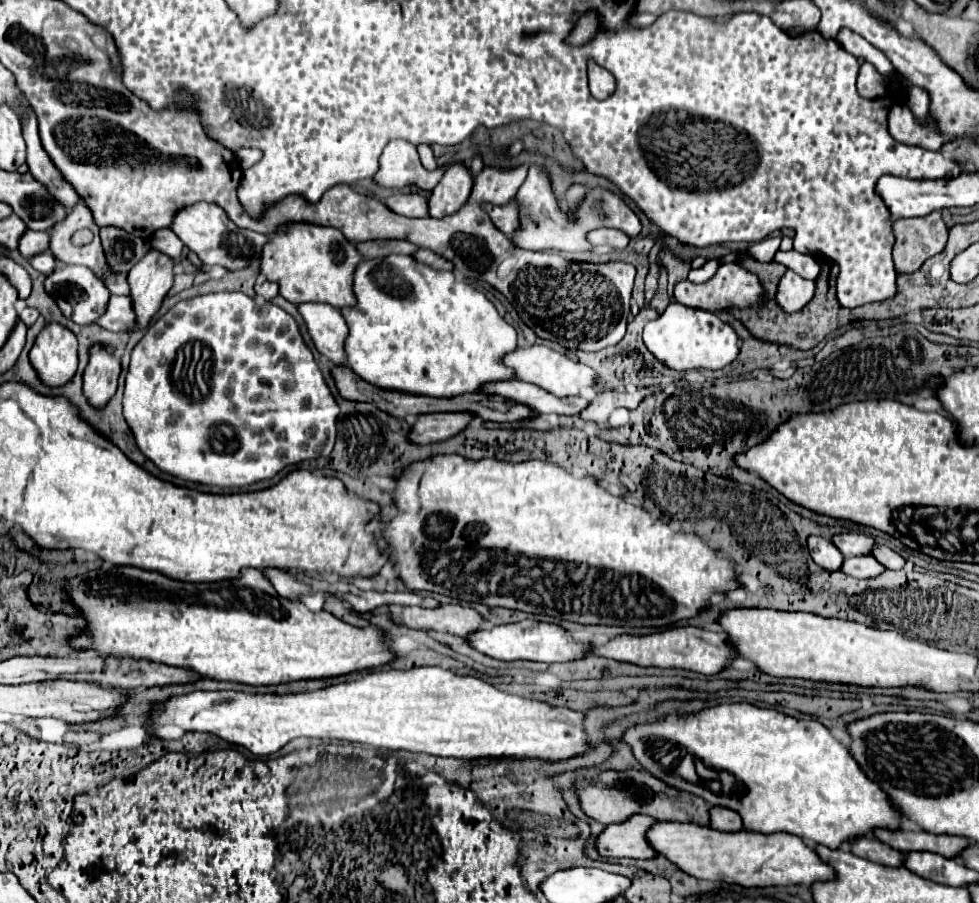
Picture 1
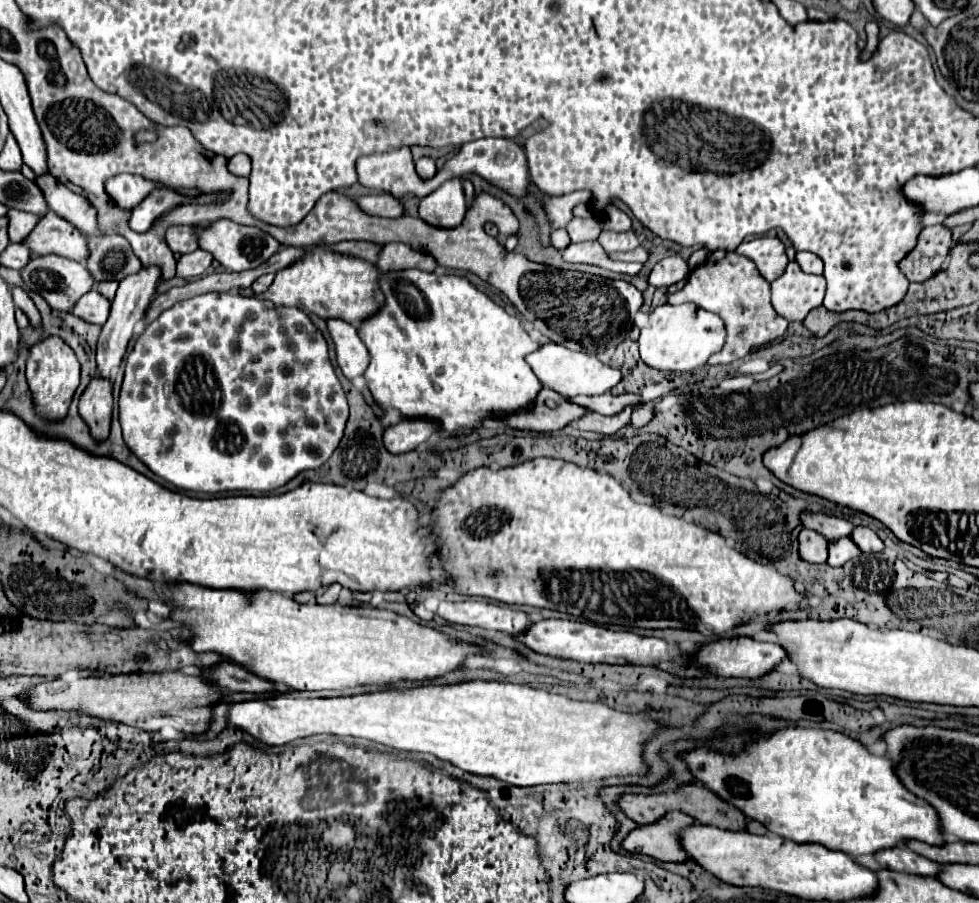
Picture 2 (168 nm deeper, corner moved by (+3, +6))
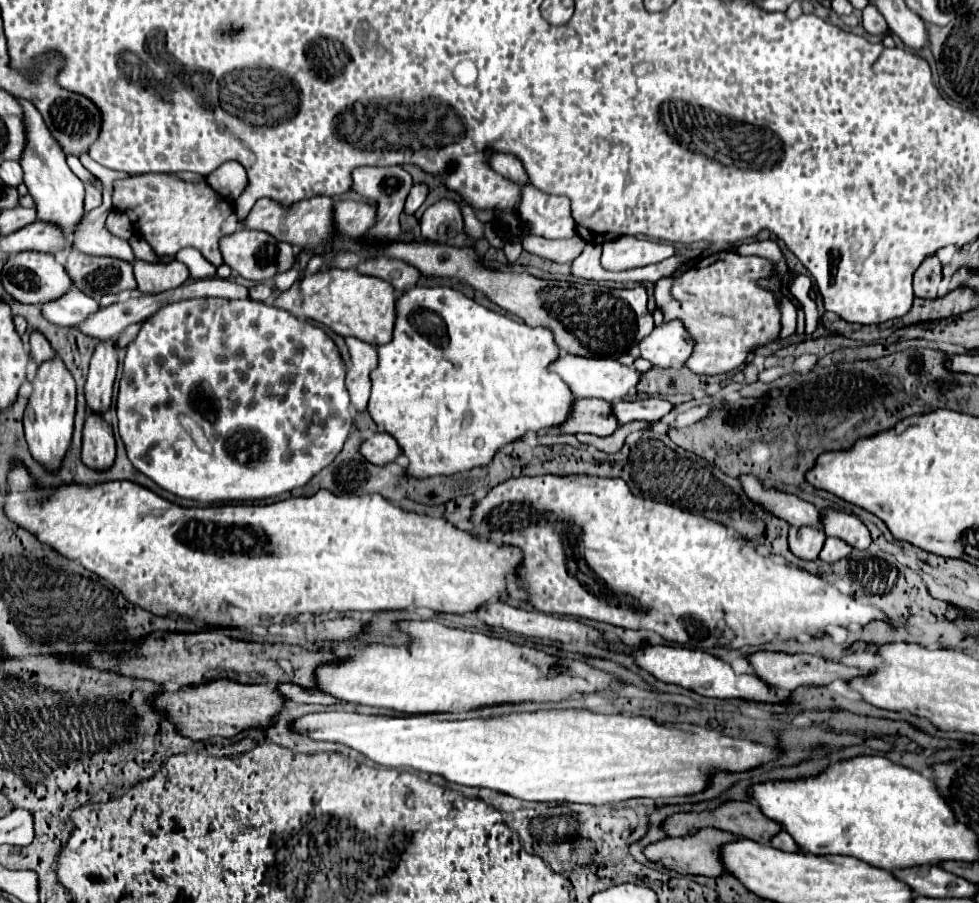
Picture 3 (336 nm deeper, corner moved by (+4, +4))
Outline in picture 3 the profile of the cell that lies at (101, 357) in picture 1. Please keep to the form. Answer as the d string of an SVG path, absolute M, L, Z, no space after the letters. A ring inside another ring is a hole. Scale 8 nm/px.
M88 413L82 439L82 463L90 469L106 471L112 467L114 459L116 459L116 445L112 429L102 417Z

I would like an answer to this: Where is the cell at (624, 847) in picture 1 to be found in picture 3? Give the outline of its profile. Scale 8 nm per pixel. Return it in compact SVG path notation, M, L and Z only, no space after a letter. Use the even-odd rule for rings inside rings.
M706 829L706 831L700 831L698 835L692 835L692 837L668 837L664 841L654 843L654 845L648 845L644 849L644 853L650 861L660 863L666 869L672 869L672 871L682 873L682 875L722 877L728 871L726 871L724 863L720 861L720 849L726 843L732 843L732 841L738 841L738 837L730 835L730 833L724 833L724 831L718 831L718 829Z

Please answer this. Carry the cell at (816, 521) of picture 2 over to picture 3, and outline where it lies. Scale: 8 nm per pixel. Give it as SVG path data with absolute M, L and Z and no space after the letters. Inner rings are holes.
M740 475L740 483L746 497L754 505L760 505L766 513L786 521L788 525L794 525L794 527L820 525L818 509L812 503L802 501L792 493L784 493L774 487L764 487L764 483L752 475Z

